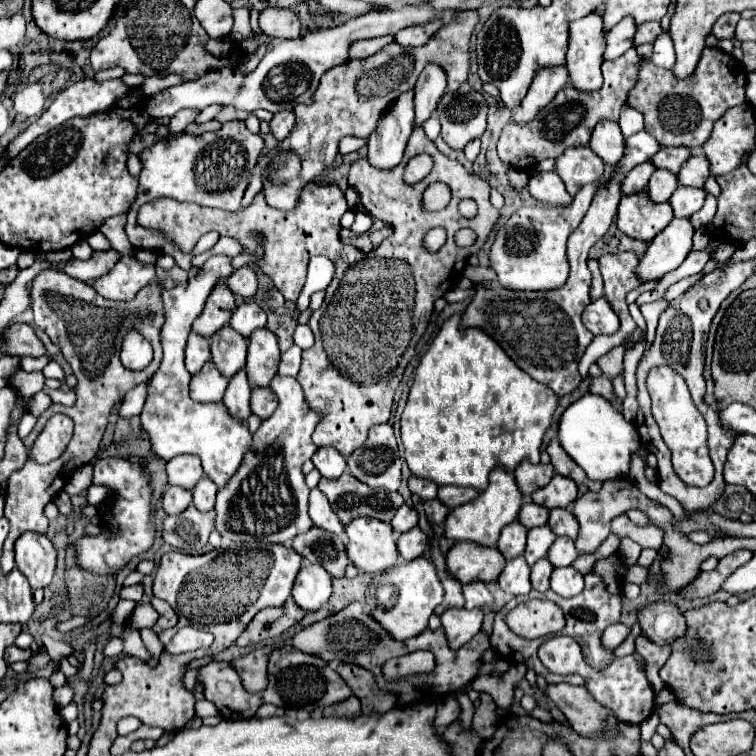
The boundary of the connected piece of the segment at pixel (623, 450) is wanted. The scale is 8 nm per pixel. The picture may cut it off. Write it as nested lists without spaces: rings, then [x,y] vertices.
[[[586,394],[574,402],[560,418],[558,424],[560,444],[570,454],[570,458],[580,464],[590,480],[608,482],[616,478],[626,478],[630,474],[630,458],[640,450],[640,436],[634,424],[626,422],[620,412],[616,412],[608,400],[596,394]]]

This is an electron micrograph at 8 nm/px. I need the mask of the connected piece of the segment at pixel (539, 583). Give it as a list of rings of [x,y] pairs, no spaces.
[[[542,558],[540,562],[536,562],[532,566],[532,574],[530,574],[530,582],[532,588],[538,592],[546,592],[550,588],[550,574],[552,574],[552,564],[548,562],[548,558]]]

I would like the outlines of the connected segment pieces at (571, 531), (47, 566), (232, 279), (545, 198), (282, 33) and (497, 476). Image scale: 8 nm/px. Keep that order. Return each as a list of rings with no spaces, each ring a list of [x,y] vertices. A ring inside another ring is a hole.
[[[556,508],[550,510],[550,520],[548,526],[554,530],[556,536],[568,536],[568,538],[576,538],[578,534],[578,526],[576,526],[576,518],[568,508]]]
[[[24,532],[16,540],[16,566],[28,578],[32,590],[46,588],[56,570],[56,548],[38,532]]]
[[[242,266],[228,276],[228,286],[234,294],[242,298],[252,298],[258,288],[258,278],[250,266]]]
[[[536,172],[528,182],[532,198],[538,202],[554,204],[554,206],[568,206],[572,202],[570,194],[566,192],[564,182],[556,172]]]
[[[266,8],[260,12],[260,28],[268,38],[298,38],[300,22],[292,10],[286,8]]]
[[[498,466],[490,474],[488,488],[478,498],[450,510],[444,522],[444,530],[446,530],[444,534],[452,540],[470,540],[470,542],[478,542],[484,546],[496,546],[502,528],[518,518],[522,504],[524,502],[522,502],[520,488],[516,486],[516,478],[512,478],[512,472]]]

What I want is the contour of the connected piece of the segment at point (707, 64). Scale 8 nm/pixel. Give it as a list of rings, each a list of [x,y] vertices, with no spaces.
[[[706,48],[698,62],[696,72],[686,80],[676,80],[670,70],[656,68],[650,62],[642,62],[638,84],[628,96],[628,104],[644,114],[644,128],[662,146],[702,146],[712,126],[724,112],[746,100],[746,68],[734,56],[718,50]]]

